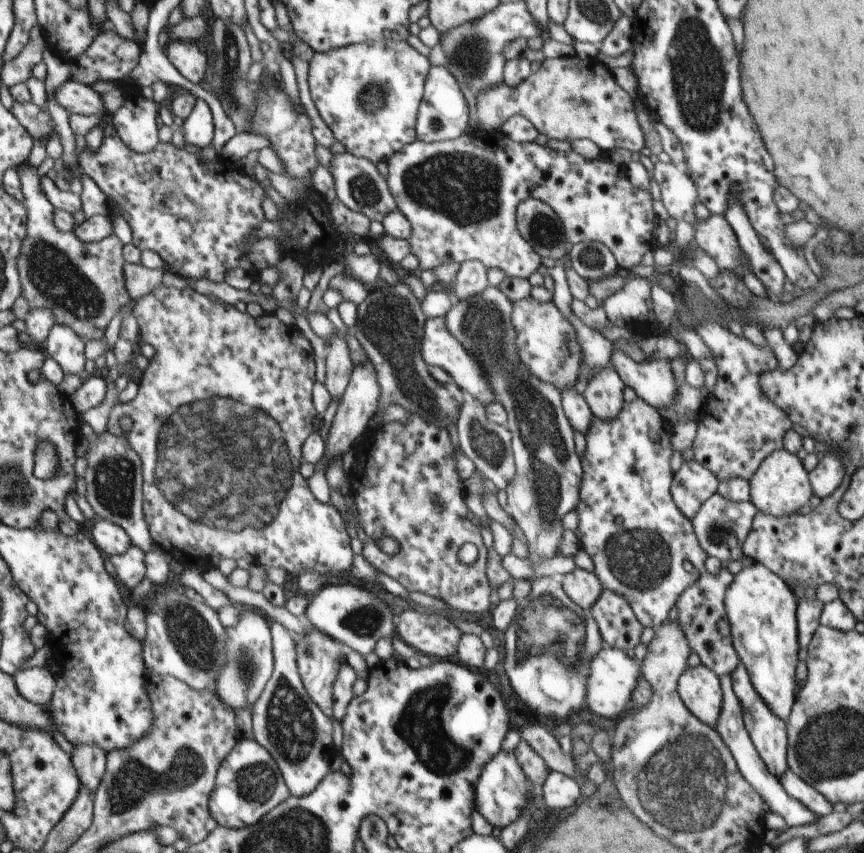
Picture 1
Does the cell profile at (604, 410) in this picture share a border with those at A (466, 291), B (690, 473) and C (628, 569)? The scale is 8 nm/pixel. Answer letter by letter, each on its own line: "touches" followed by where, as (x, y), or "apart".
A: apart
B: apart
C: touches (614, 417)

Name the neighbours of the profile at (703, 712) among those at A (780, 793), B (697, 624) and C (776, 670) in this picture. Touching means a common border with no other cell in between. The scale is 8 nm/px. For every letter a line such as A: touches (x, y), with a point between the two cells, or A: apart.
A: touches (722, 699)
B: touches (710, 669)
C: apart

